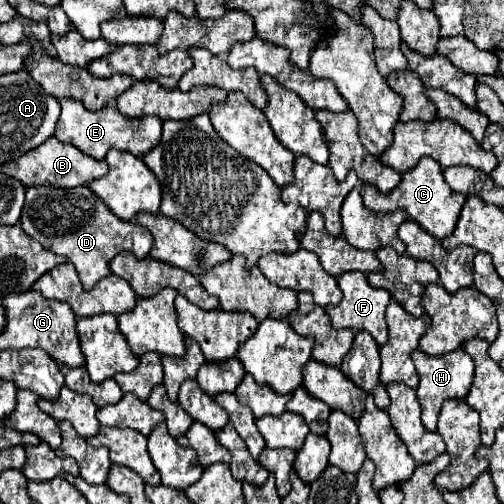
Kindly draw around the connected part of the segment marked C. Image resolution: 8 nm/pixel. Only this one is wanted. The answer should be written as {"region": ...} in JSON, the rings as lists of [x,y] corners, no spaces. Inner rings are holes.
{"region":[[[425,157],[419,161],[419,165],[415,165],[415,169],[403,173],[401,183],[389,195],[379,195],[373,185],[363,185],[361,195],[363,195],[365,207],[375,211],[375,213],[393,213],[397,209],[407,211],[409,217],[413,221],[417,221],[423,229],[427,229],[427,233],[431,233],[435,239],[445,239],[447,235],[453,233],[457,219],[459,219],[459,213],[461,213],[461,207],[467,201],[465,195],[455,193],[445,183],[443,173],[439,169],[439,163],[425,159]]]}

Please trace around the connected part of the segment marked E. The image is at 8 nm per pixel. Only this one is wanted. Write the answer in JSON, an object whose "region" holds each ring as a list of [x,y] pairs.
{"region":[[[61,99],[61,117],[57,121],[55,137],[59,141],[77,145],[83,153],[95,159],[105,159],[109,149],[121,149],[121,151],[129,151],[133,155],[143,157],[145,153],[149,153],[153,147],[159,145],[161,127],[163,127],[163,121],[155,115],[143,117],[143,119],[131,119],[119,113],[119,109],[113,105],[111,107],[107,105],[107,109],[99,109],[99,111],[87,111],[81,101]]]}

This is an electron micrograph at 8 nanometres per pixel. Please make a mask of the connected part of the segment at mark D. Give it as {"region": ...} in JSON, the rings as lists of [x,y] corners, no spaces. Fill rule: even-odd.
{"region":[[[87,185],[73,189],[29,187],[21,227],[45,249],[65,255],[77,267],[85,289],[93,289],[99,279],[111,275],[109,263],[115,255],[131,251],[137,259],[145,259],[153,247],[153,235],[147,229],[139,223],[119,219]]]}

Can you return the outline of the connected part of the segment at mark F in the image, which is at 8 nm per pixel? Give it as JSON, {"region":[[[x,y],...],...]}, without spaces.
{"region":[[[347,271],[343,275],[339,275],[337,279],[339,289],[343,291],[343,299],[339,305],[335,307],[327,307],[325,311],[331,317],[331,325],[337,327],[351,327],[355,331],[369,331],[373,335],[373,339],[377,341],[379,347],[383,347],[387,343],[387,323],[385,323],[385,309],[391,301],[391,293],[387,289],[375,289],[369,285],[367,275],[361,271]]]}

